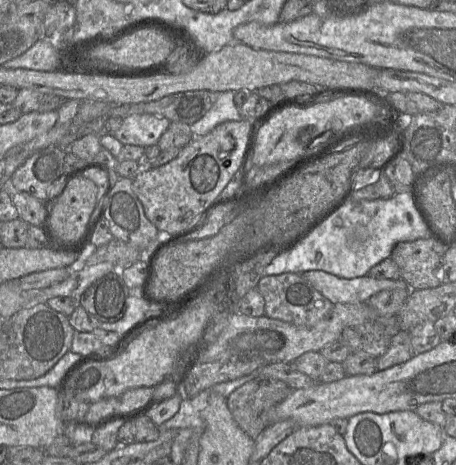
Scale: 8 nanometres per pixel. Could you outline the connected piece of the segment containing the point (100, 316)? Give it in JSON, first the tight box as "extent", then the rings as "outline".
{"extent":[79,270,129,322],"outline":[[[120,270],[97,279],[79,298],[79,304],[100,322],[116,322],[125,312],[129,288]]]}

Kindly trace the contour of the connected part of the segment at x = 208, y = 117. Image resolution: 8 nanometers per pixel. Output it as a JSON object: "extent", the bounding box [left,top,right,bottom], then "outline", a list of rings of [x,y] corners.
{"extent":[190,91,243,137],"outline":[[[234,91],[215,93],[216,100],[210,110],[201,119],[190,125],[190,129],[195,137],[202,137],[208,134],[223,122],[243,119],[234,103]]]}

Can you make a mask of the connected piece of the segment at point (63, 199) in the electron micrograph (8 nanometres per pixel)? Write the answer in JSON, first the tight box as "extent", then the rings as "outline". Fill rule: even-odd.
{"extent":[50,176,97,247],"outline":[[[82,176],[73,178],[55,203],[50,226],[54,234],[71,247],[87,240],[92,212],[96,206],[97,186]]]}

